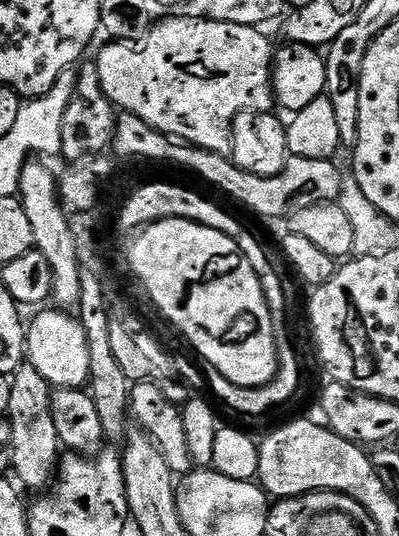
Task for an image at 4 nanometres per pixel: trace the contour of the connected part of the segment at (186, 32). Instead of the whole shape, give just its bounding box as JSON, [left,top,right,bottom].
[95,16,275,153]

